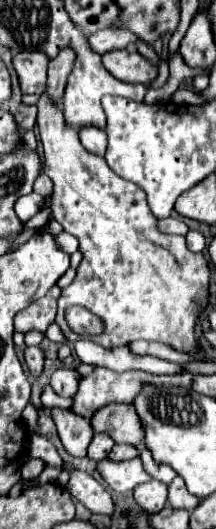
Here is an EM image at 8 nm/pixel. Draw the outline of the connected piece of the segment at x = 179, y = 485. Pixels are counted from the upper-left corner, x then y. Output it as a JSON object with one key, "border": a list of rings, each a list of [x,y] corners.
{"border":[[[176,477],[170,487],[168,487],[168,503],[174,507],[174,509],[186,509],[186,511],[192,511],[200,499],[192,493],[188,493],[186,489],[186,483],[182,477]]]}

